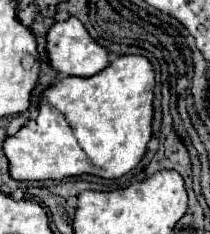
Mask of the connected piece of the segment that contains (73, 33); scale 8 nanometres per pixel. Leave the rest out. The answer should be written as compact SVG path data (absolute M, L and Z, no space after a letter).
M70 17L66 21L60 21L60 23L54 23L46 35L48 39L48 57L50 57L50 65L60 71L60 73L66 73L66 75L76 75L76 77L92 77L96 73L100 73L102 69L108 67L108 51L106 47L102 47L100 43L96 43L88 29L82 25L80 19L76 17Z

